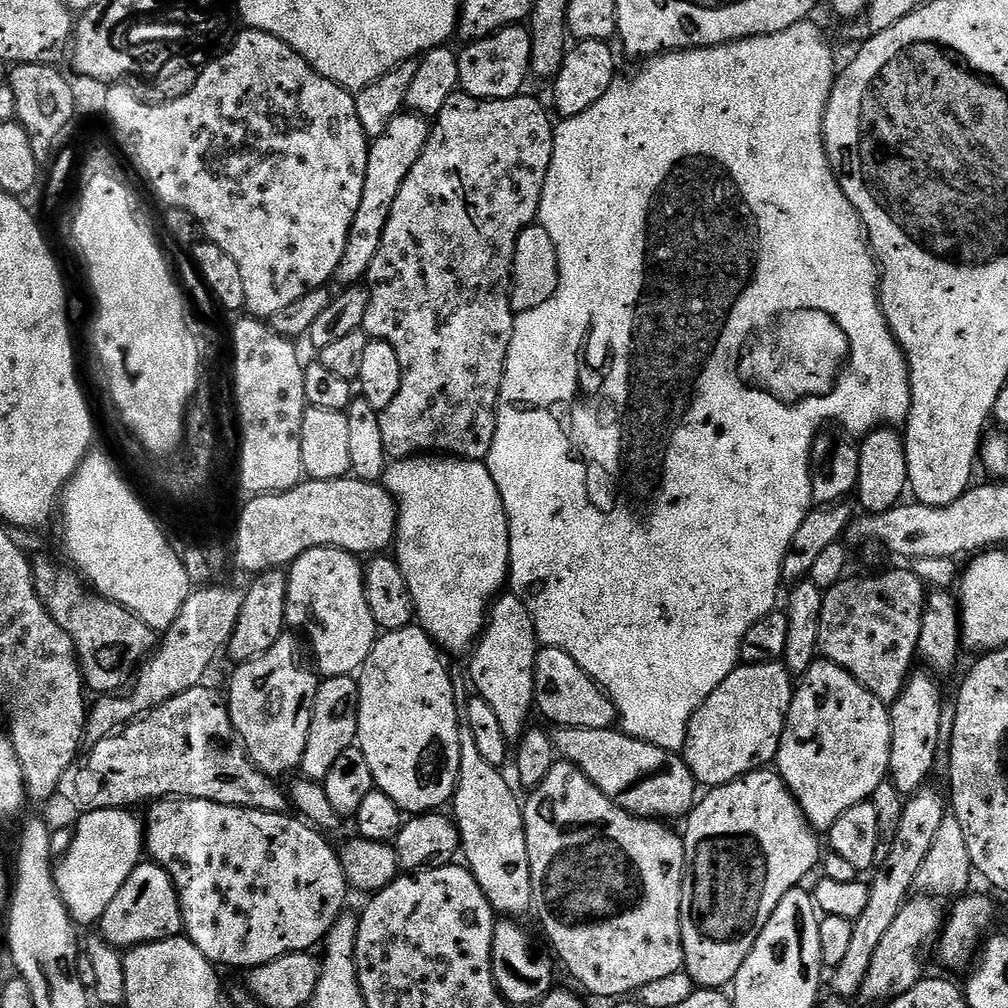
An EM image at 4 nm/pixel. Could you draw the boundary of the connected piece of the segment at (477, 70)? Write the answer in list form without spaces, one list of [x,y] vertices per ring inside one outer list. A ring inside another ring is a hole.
[[[527,27],[502,28],[485,40],[469,43],[465,48],[468,49],[459,53],[459,87],[469,96],[479,100],[505,100],[525,91],[524,79],[529,79],[532,62],[532,34]]]

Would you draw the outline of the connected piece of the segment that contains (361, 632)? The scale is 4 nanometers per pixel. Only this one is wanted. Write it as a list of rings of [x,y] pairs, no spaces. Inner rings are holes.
[[[315,548],[306,550],[306,554],[297,558],[286,575],[289,605],[293,609],[309,608],[313,618],[324,627],[312,632],[315,671],[324,678],[359,673],[378,639],[376,623],[365,602],[361,561],[351,552],[337,548]]]

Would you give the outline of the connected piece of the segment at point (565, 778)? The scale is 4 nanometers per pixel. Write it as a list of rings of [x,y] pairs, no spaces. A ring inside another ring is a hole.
[[[567,762],[553,763],[552,769],[546,774],[546,778],[541,782],[538,787],[531,789],[527,793],[528,801],[525,799],[522,804],[522,811],[524,814],[524,833],[526,834],[526,846],[528,847],[528,865],[530,866],[530,874],[532,875],[532,908],[536,916],[540,919],[540,924],[544,927],[544,932],[548,935],[548,940],[552,943],[551,951],[558,957],[562,963],[568,967],[568,972],[585,988],[588,992],[593,992],[596,996],[616,996],[615,998],[624,998],[629,994],[635,993],[642,986],[646,986],[646,982],[655,982],[657,978],[666,978],[670,974],[681,971],[684,968],[684,947],[680,938],[680,891],[682,890],[682,882],[684,881],[684,842],[679,835],[676,836],[668,828],[663,828],[663,823],[655,822],[650,818],[641,818],[627,812],[625,808],[619,808],[618,805],[612,801],[606,794],[602,794],[600,790],[594,787],[588,778],[572,764]]]

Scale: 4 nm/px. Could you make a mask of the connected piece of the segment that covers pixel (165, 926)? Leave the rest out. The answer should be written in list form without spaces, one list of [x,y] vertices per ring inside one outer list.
[[[142,862],[126,878],[122,890],[118,890],[106,906],[106,914],[102,914],[98,925],[99,935],[107,943],[117,950],[127,950],[135,948],[138,944],[158,944],[171,941],[181,935],[184,927],[184,913],[180,910],[180,898],[176,895],[176,885],[168,876],[167,870],[161,868],[155,862]]]

